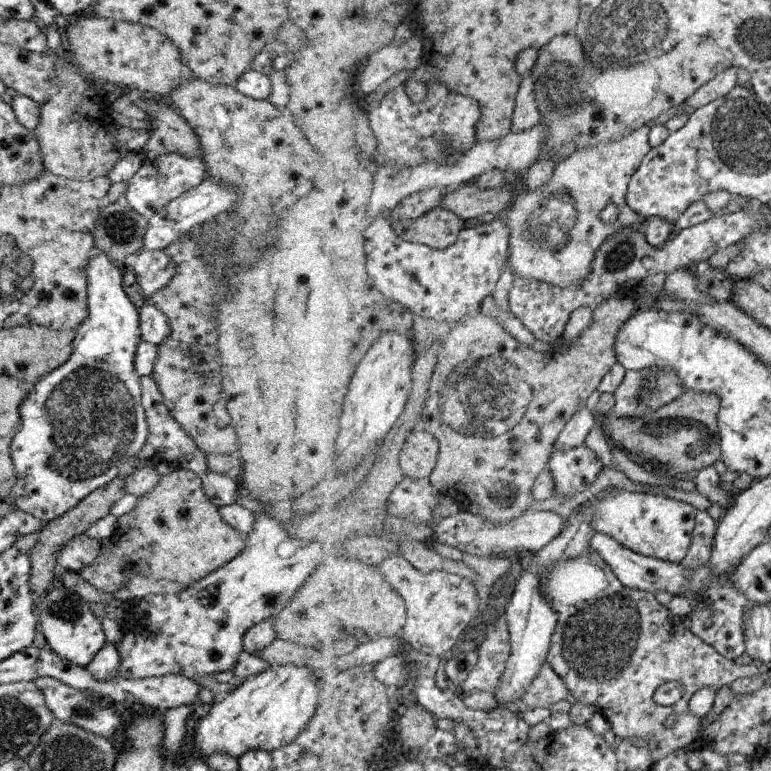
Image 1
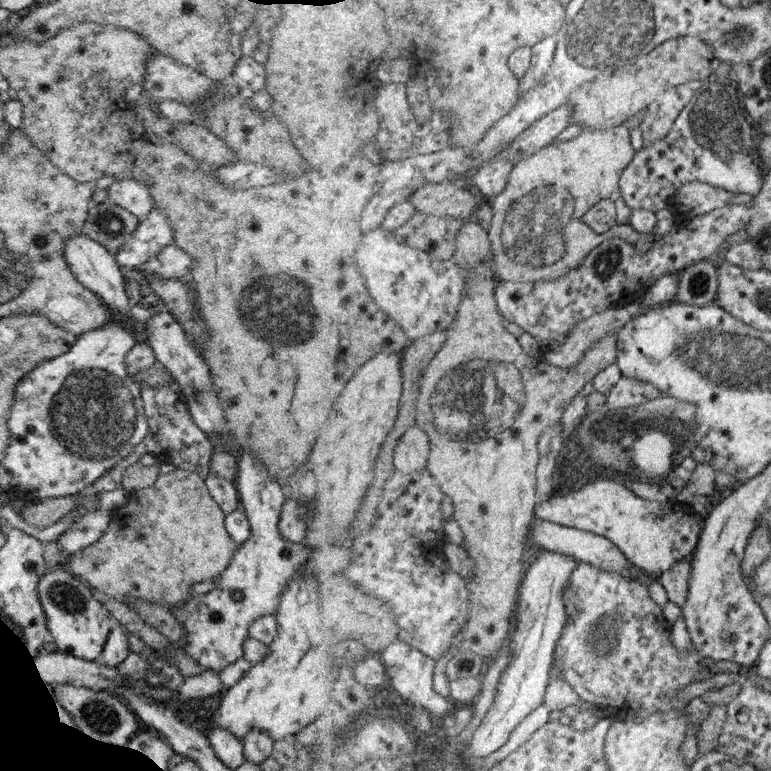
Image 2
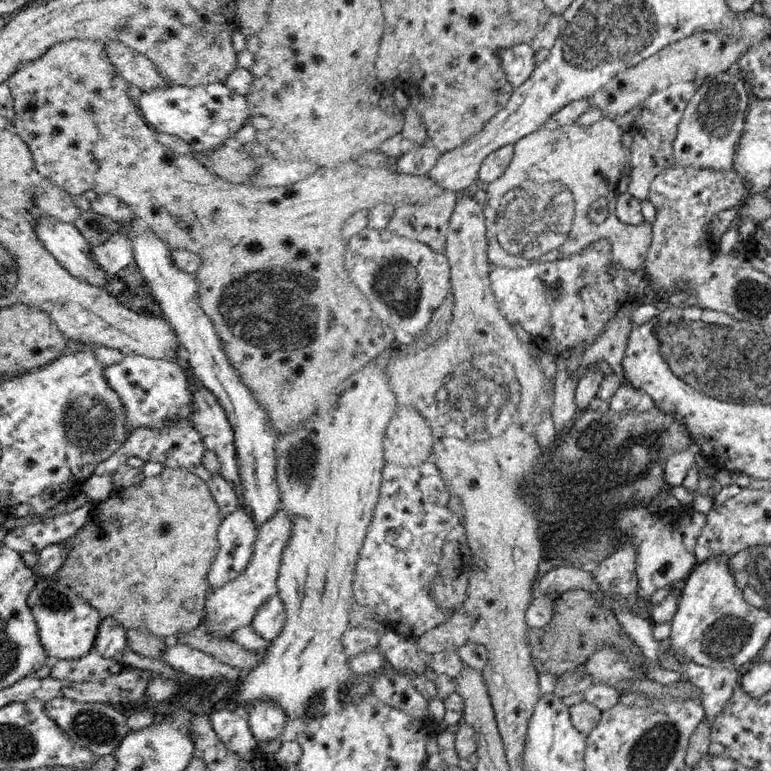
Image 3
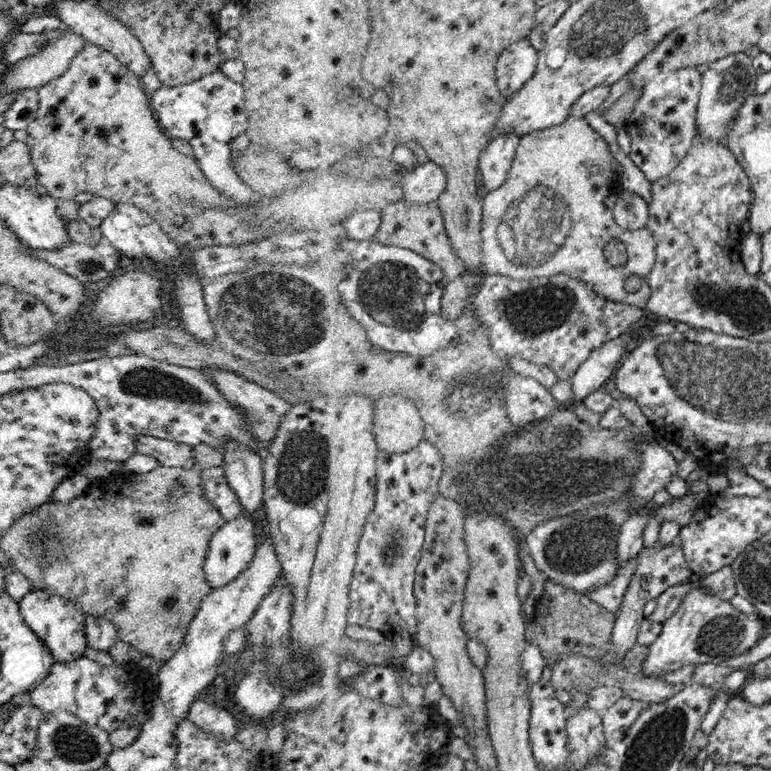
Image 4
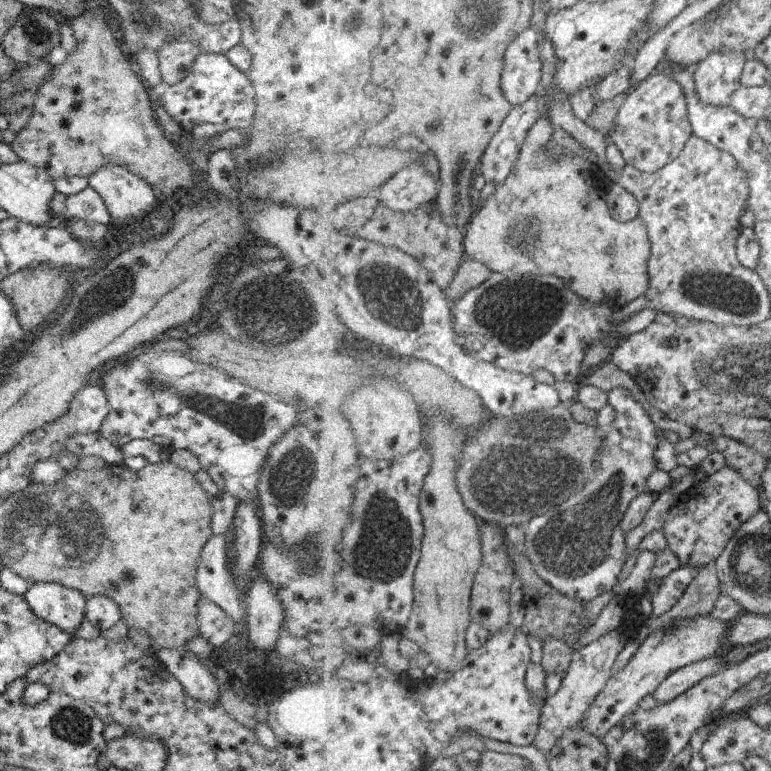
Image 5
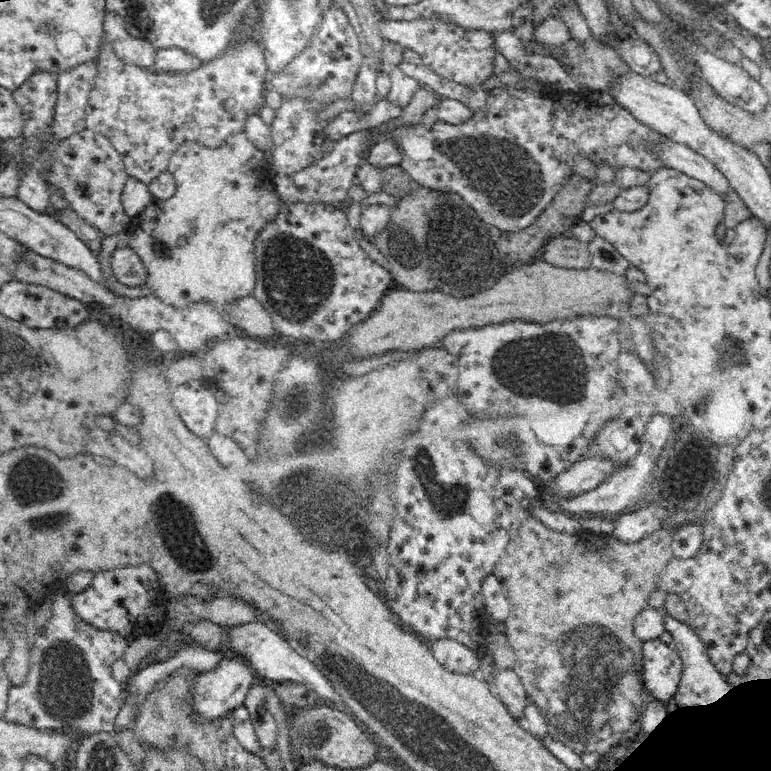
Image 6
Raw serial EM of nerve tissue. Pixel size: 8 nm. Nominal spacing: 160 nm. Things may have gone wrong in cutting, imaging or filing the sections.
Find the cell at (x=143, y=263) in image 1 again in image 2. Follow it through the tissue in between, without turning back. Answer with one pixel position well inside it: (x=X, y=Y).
(x=171, y=264)

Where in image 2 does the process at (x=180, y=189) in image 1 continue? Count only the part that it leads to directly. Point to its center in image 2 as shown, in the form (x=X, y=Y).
(x=128, y=195)

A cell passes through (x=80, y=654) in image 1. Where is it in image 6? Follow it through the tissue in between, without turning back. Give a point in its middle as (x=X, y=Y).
(x=661, y=668)

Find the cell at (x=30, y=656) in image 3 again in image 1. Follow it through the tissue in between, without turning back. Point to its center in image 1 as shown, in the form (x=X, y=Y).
(x=8, y=625)

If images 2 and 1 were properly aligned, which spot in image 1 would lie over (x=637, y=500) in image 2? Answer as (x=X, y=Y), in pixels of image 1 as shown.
(x=644, y=500)

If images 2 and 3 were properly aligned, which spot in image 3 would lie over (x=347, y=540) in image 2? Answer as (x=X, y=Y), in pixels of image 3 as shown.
(x=352, y=534)

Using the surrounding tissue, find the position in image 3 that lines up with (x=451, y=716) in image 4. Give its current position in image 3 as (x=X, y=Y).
(x=454, y=705)

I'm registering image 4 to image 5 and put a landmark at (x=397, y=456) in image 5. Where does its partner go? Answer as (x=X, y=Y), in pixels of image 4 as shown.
(x=396, y=450)

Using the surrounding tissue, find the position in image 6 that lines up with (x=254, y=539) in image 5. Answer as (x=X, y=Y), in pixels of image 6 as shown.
(x=560, y=487)

